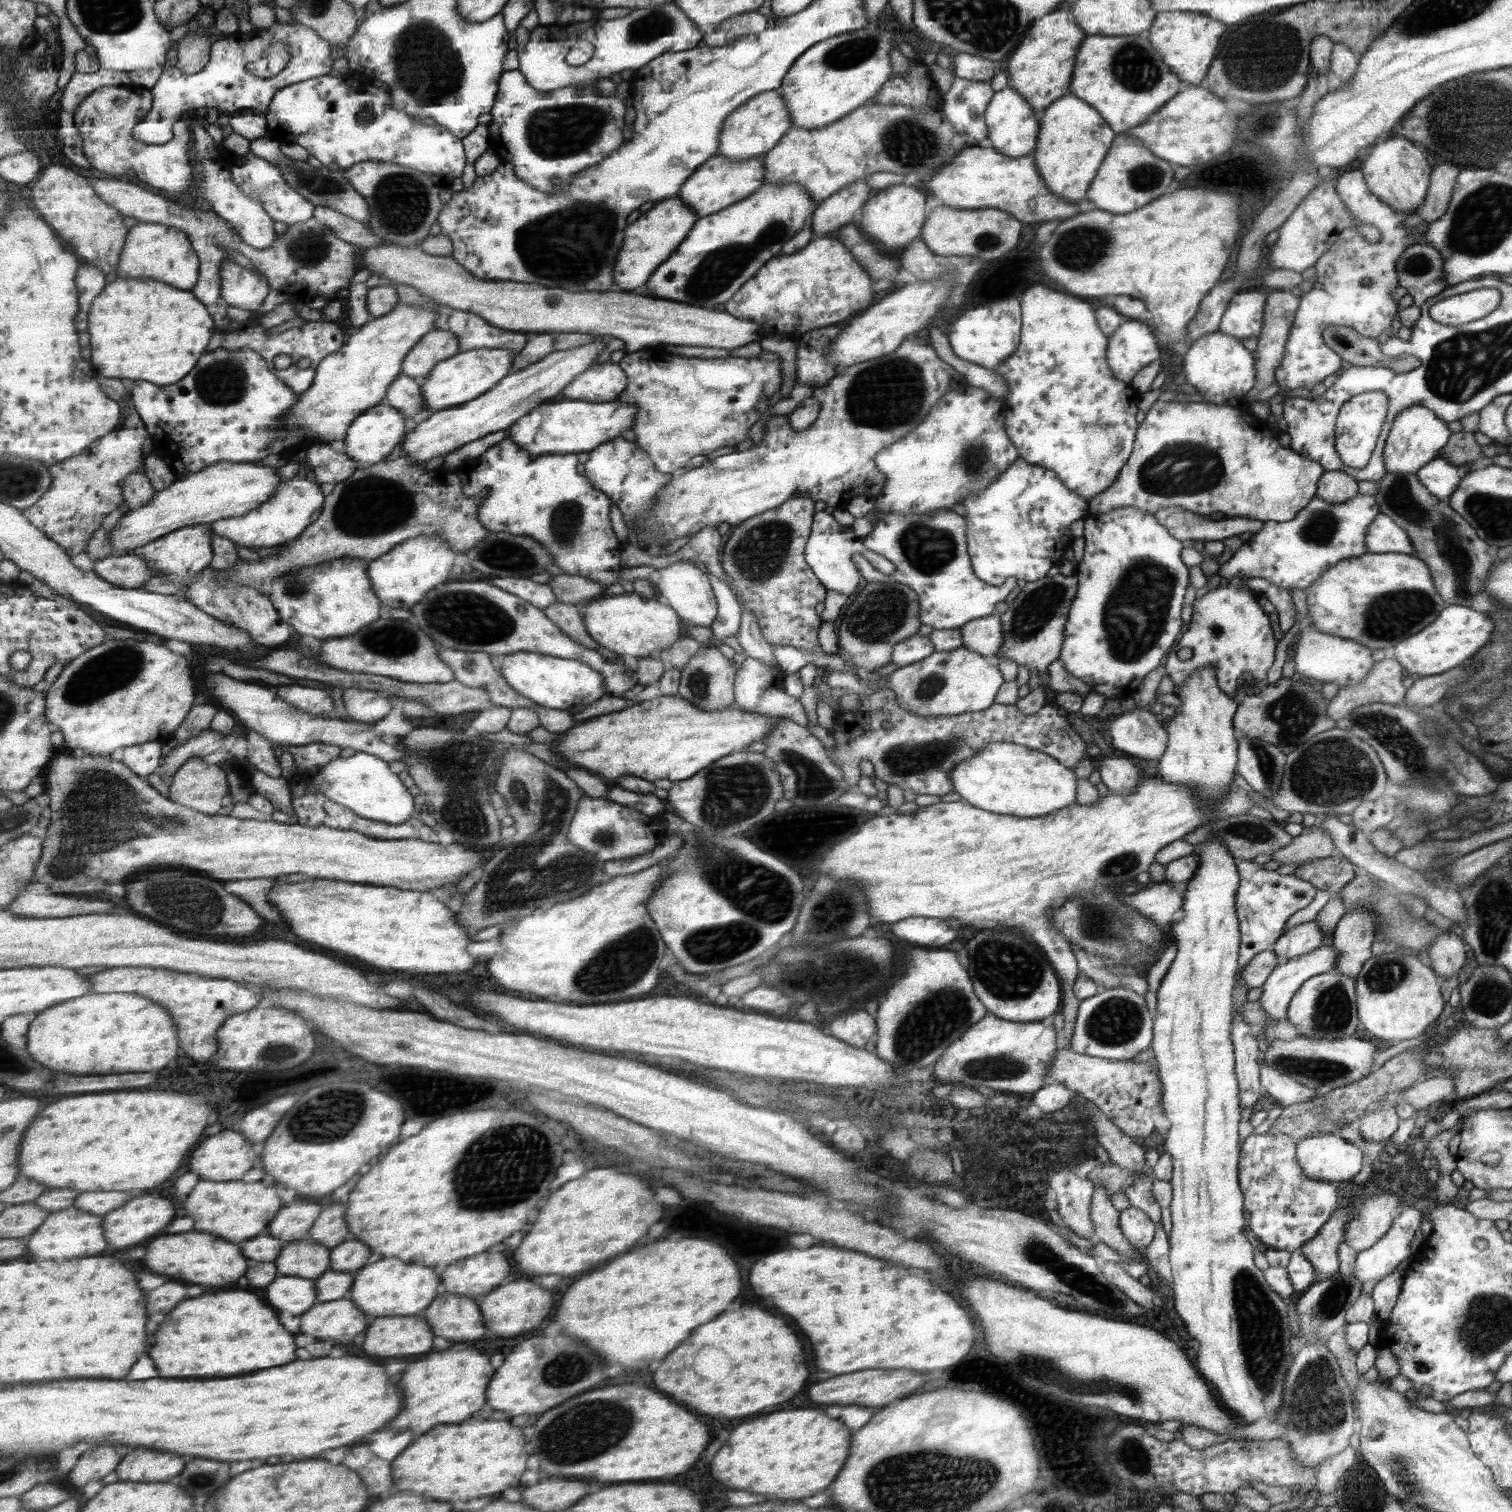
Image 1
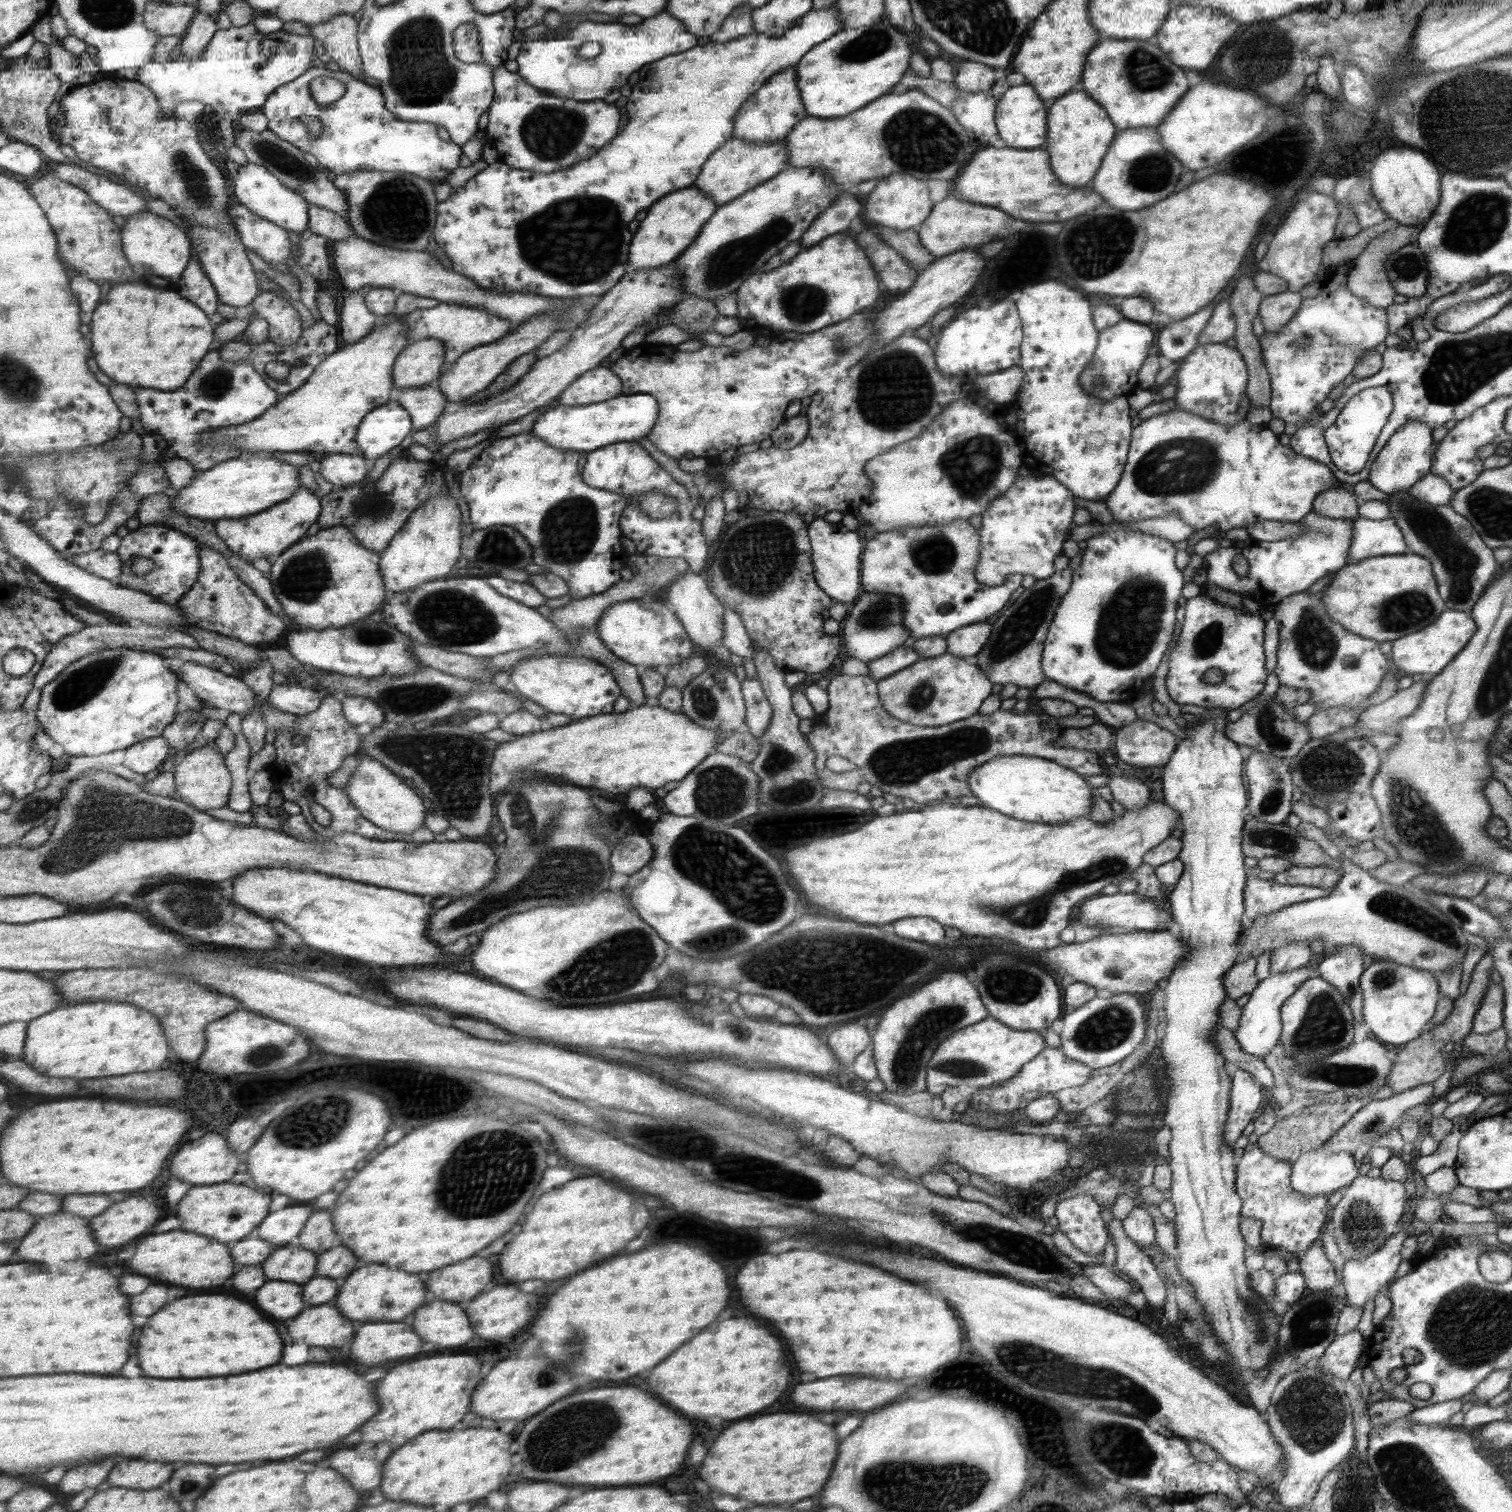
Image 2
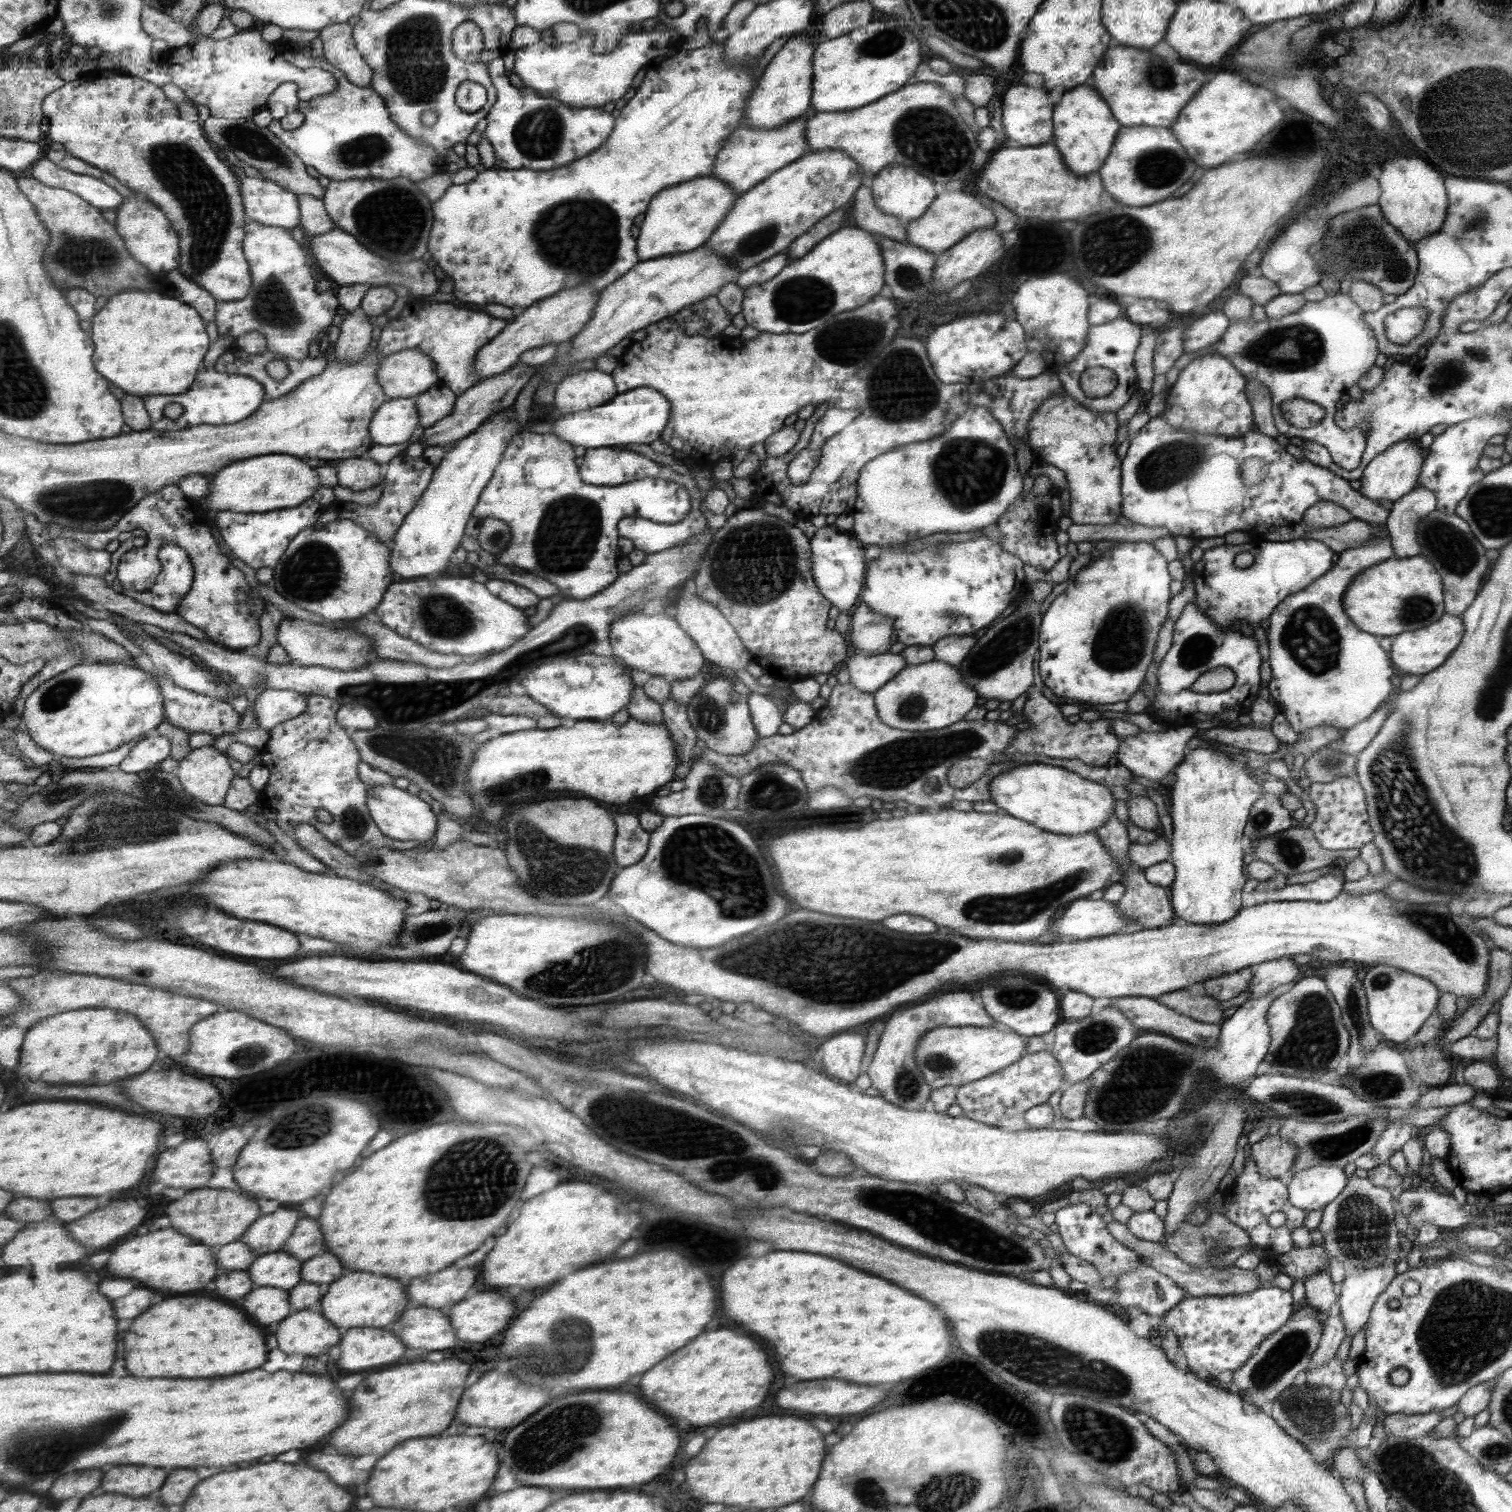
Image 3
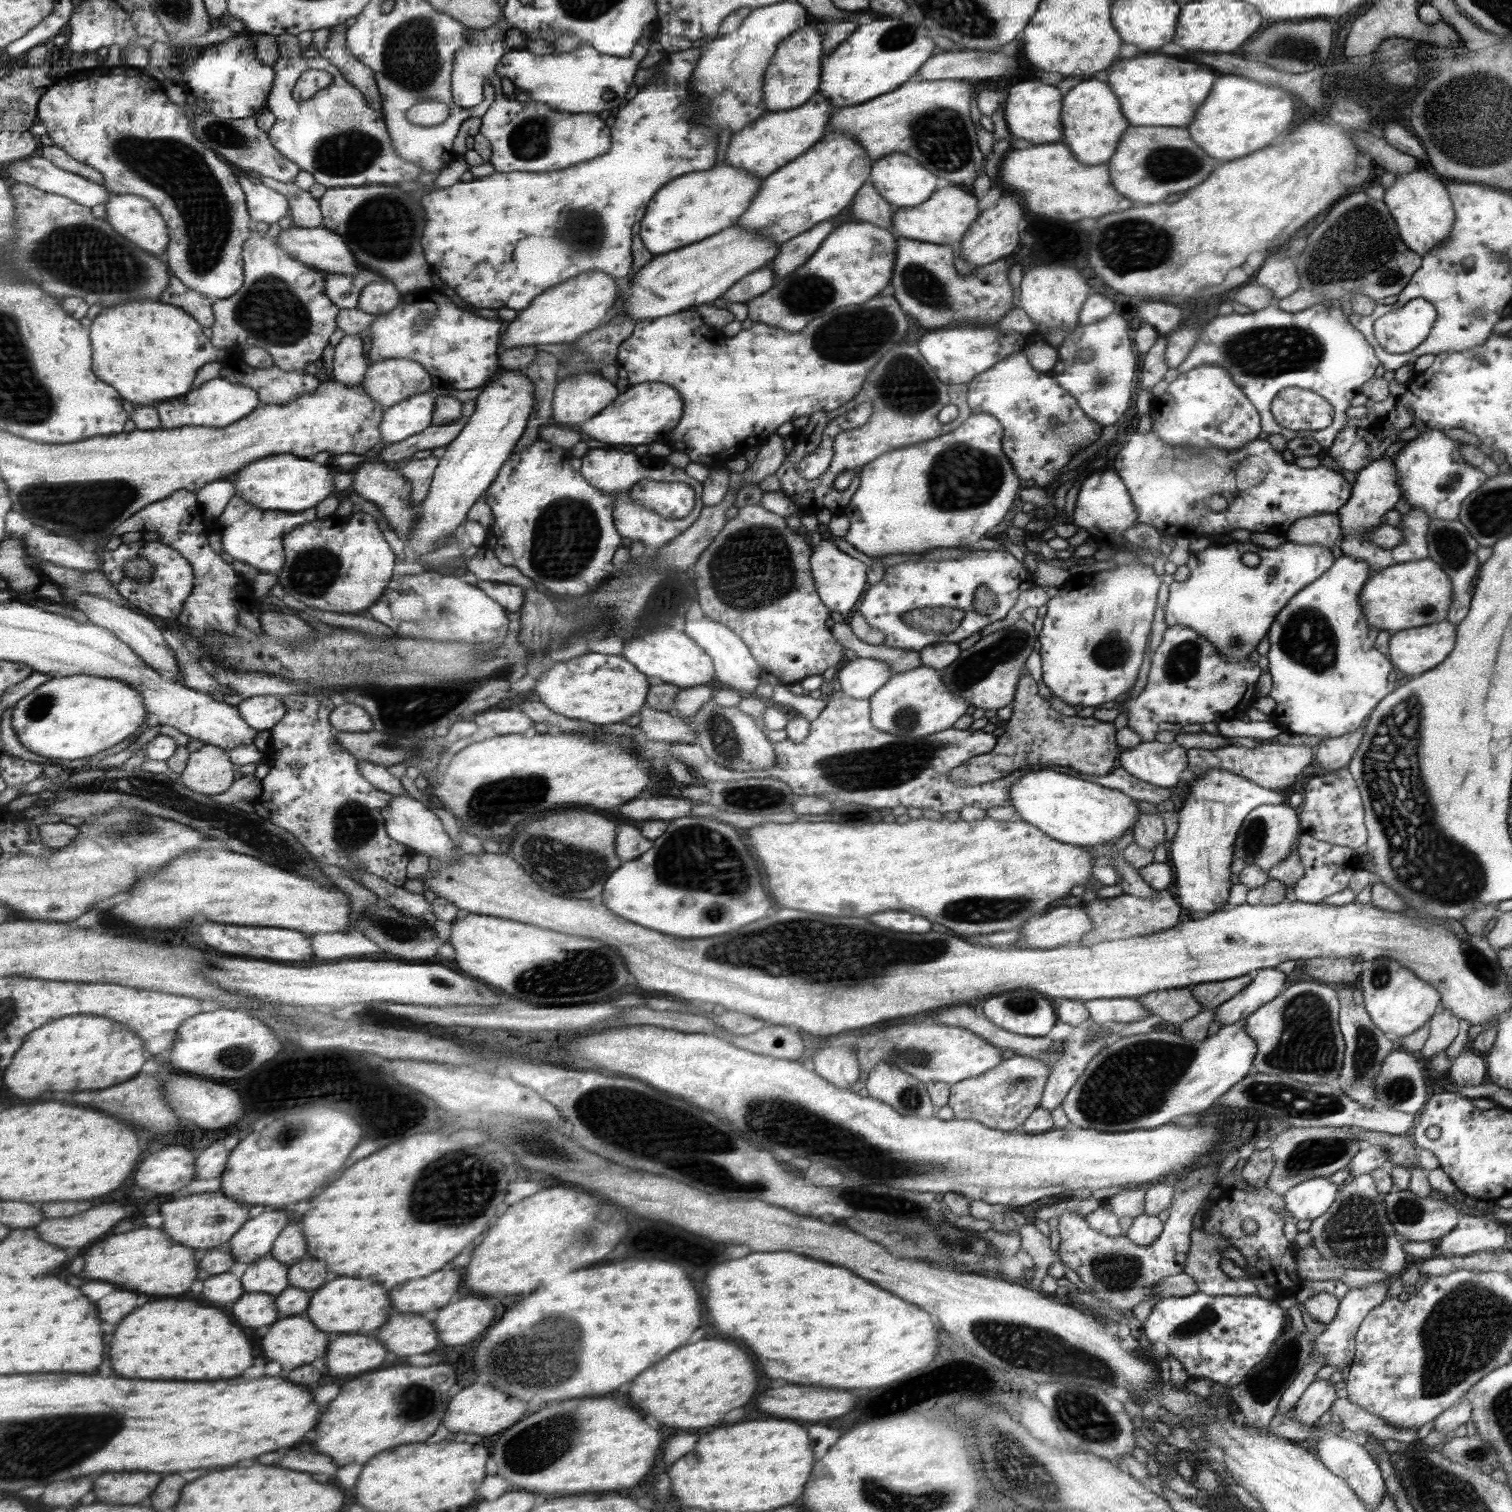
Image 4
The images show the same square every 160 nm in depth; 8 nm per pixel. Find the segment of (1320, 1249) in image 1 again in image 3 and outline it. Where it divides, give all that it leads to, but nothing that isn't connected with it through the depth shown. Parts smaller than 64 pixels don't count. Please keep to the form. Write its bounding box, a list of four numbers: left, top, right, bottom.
[1304,1270,1339,1314]

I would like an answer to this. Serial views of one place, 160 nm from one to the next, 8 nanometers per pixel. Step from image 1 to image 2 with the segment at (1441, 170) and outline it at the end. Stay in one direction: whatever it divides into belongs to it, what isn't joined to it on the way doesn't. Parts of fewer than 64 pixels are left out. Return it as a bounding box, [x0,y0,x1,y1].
[1346,224,1423,309]

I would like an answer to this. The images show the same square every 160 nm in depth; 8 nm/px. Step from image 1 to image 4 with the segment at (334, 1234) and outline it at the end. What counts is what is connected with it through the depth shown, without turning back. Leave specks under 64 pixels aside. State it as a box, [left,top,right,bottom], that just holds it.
[271,1224,307,1267]

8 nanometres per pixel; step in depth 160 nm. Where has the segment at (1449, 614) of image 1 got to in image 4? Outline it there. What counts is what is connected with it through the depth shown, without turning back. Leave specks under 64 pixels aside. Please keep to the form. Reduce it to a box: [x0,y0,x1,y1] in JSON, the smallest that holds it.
[1387,620,1456,674]

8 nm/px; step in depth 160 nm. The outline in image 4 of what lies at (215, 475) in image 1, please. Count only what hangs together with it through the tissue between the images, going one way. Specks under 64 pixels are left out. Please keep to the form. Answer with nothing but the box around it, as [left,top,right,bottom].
[236,454,335,512]

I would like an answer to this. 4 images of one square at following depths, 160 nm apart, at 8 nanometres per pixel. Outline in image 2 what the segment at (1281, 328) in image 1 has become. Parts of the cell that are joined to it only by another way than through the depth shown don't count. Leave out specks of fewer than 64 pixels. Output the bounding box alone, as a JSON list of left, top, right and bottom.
[1258,291,1299,333]

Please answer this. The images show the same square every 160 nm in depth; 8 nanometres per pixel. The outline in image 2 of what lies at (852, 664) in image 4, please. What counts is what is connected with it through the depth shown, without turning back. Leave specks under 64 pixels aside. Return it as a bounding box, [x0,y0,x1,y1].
[866,646,919,681]

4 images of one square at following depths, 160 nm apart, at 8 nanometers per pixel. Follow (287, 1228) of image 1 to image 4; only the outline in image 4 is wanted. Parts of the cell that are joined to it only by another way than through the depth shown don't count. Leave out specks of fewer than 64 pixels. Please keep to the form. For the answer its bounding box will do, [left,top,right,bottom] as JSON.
[230,1209,289,1265]

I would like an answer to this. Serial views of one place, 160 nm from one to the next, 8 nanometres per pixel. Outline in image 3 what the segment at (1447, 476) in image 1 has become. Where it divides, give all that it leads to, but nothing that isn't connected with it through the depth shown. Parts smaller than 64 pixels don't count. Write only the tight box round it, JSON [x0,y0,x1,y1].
[1384,486,1436,558]

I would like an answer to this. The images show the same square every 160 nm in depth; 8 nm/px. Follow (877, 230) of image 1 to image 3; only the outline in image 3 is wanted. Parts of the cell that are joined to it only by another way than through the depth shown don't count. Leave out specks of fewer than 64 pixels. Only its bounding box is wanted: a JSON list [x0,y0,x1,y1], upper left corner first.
[867,163,936,222]

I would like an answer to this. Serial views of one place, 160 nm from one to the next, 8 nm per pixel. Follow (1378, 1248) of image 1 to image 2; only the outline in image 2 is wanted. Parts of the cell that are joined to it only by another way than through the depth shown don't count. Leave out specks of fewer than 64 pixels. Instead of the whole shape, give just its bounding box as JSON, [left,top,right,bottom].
[1341,1229,1407,1309]

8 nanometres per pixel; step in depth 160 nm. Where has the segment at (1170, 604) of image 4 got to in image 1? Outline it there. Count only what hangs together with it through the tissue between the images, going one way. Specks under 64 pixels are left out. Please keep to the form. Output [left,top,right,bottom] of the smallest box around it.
[1216,494,1379,592]

